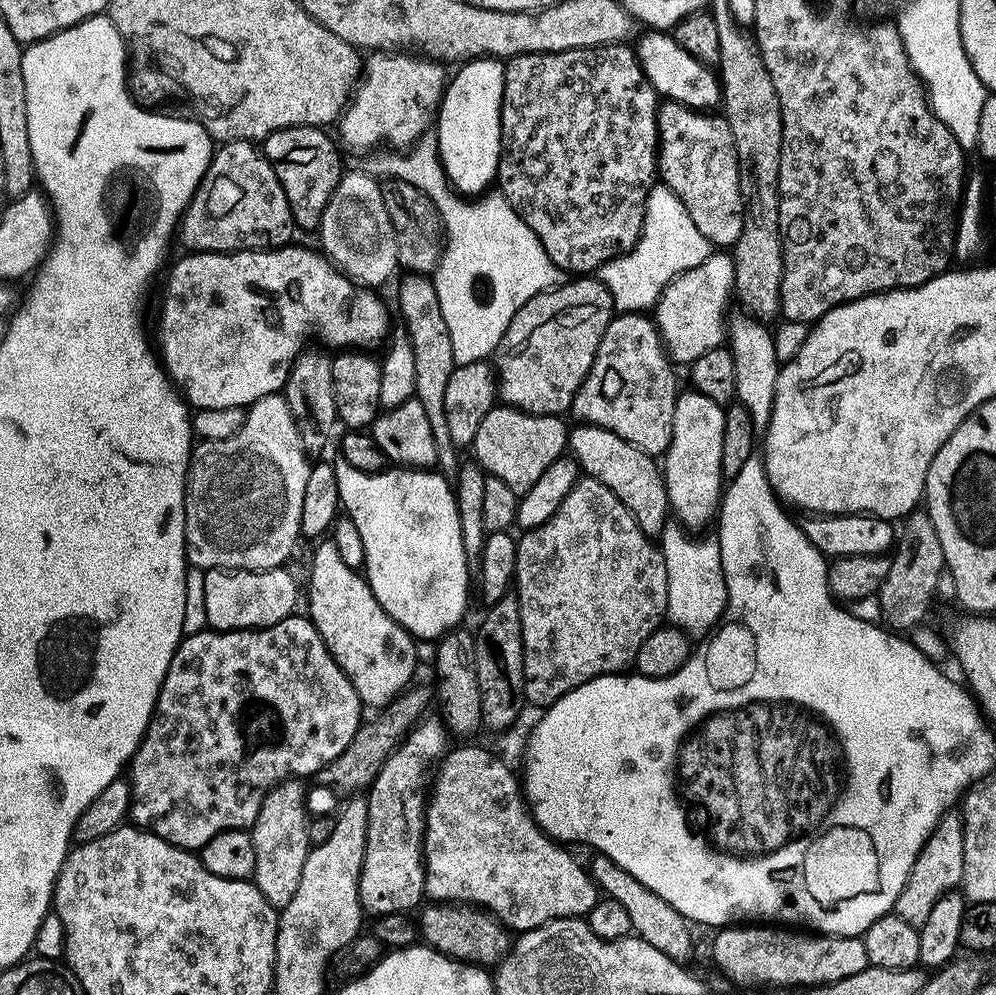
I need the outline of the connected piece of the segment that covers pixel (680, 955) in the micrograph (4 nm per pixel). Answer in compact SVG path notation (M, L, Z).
M600 853L592 856L590 862L588 861L589 876L603 895L620 902L626 908L627 914L630 915L633 933L649 942L655 949L662 950L672 961L687 963L692 954L692 936L685 917L660 895L654 894L644 883L638 882L632 874L627 874L626 870L622 870L612 859Z

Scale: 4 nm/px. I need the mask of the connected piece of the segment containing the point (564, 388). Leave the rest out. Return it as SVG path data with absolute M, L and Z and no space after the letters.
M576 278L573 284L561 282L530 298L512 315L512 321L494 348L494 371L498 396L509 408L529 412L532 416L560 416L571 409L574 398L590 372L598 354L602 334L612 321L614 309L610 291L599 278Z

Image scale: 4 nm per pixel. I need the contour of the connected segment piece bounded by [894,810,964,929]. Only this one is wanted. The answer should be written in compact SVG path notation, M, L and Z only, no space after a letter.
M956 810L945 812L943 818L934 826L918 858L914 858L914 866L910 866L910 874L906 878L906 886L902 886L896 899L894 914L902 918L902 922L910 922L910 926L920 929L926 918L930 918L934 902L938 902L938 898L942 898L947 892L961 887L960 879L964 873L963 833L964 822L961 813Z

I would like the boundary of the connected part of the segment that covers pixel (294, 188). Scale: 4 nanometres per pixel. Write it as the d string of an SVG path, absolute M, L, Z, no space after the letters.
M303 124L297 128L279 128L262 141L262 151L270 162L274 174L286 190L286 202L290 202L290 214L297 229L319 229L326 202L338 186L342 175L337 141L327 136L323 127L311 128Z

